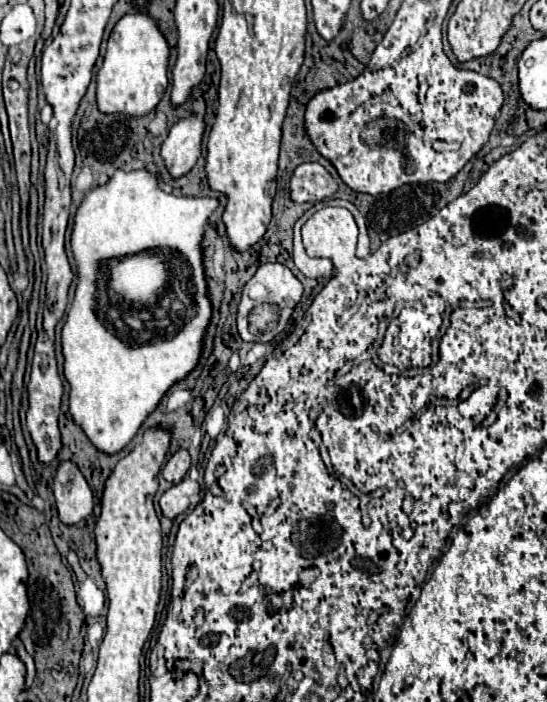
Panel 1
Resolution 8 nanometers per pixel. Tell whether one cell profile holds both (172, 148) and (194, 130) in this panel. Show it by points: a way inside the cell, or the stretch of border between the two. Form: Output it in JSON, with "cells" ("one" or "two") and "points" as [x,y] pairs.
{"cells":"one","points":[[172,145]]}

